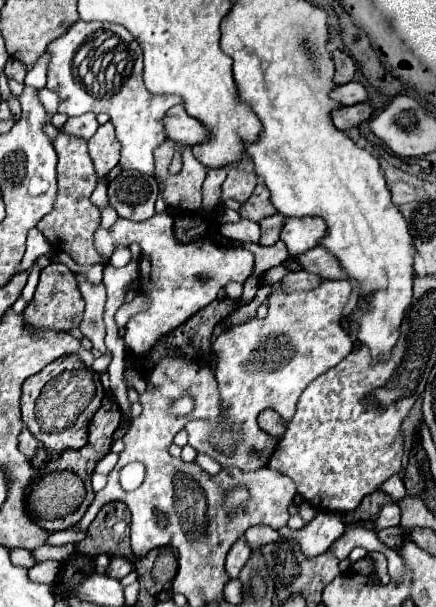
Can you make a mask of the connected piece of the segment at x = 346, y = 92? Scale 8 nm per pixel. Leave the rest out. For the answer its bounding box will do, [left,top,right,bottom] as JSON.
[330,82,368,106]

